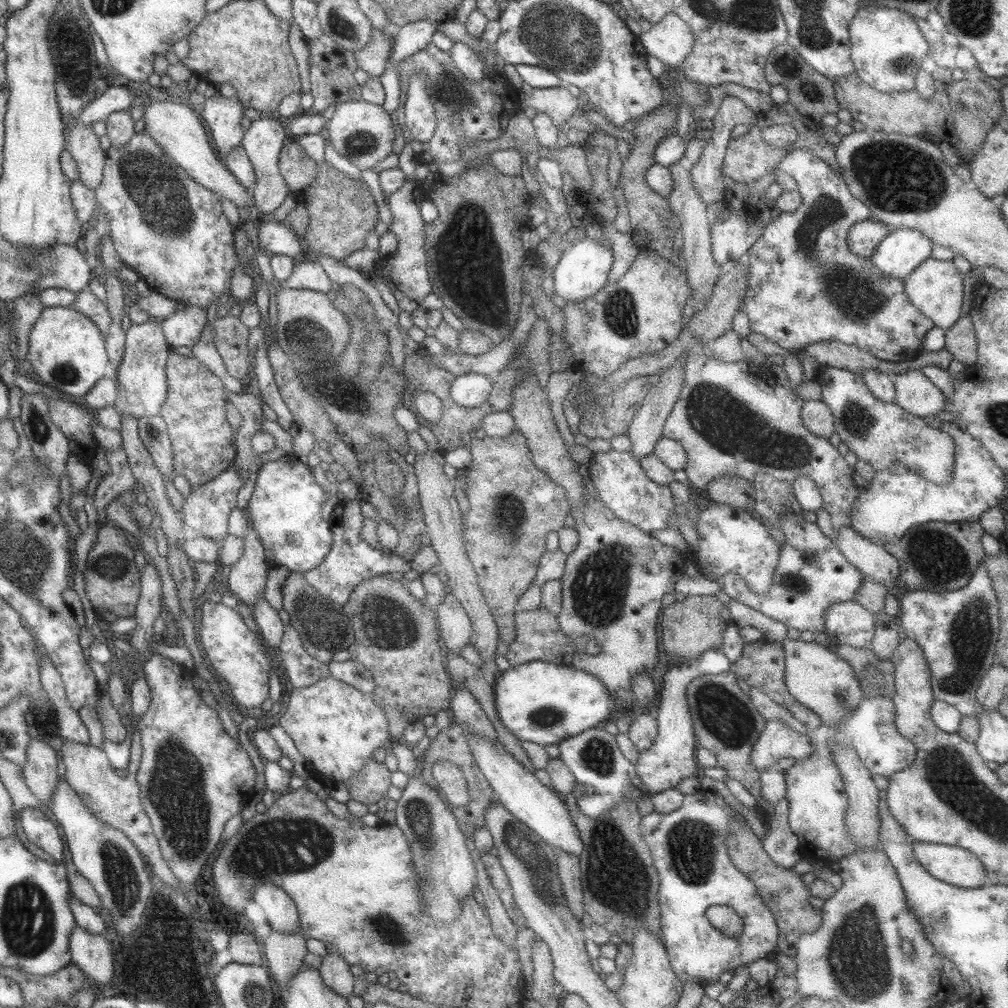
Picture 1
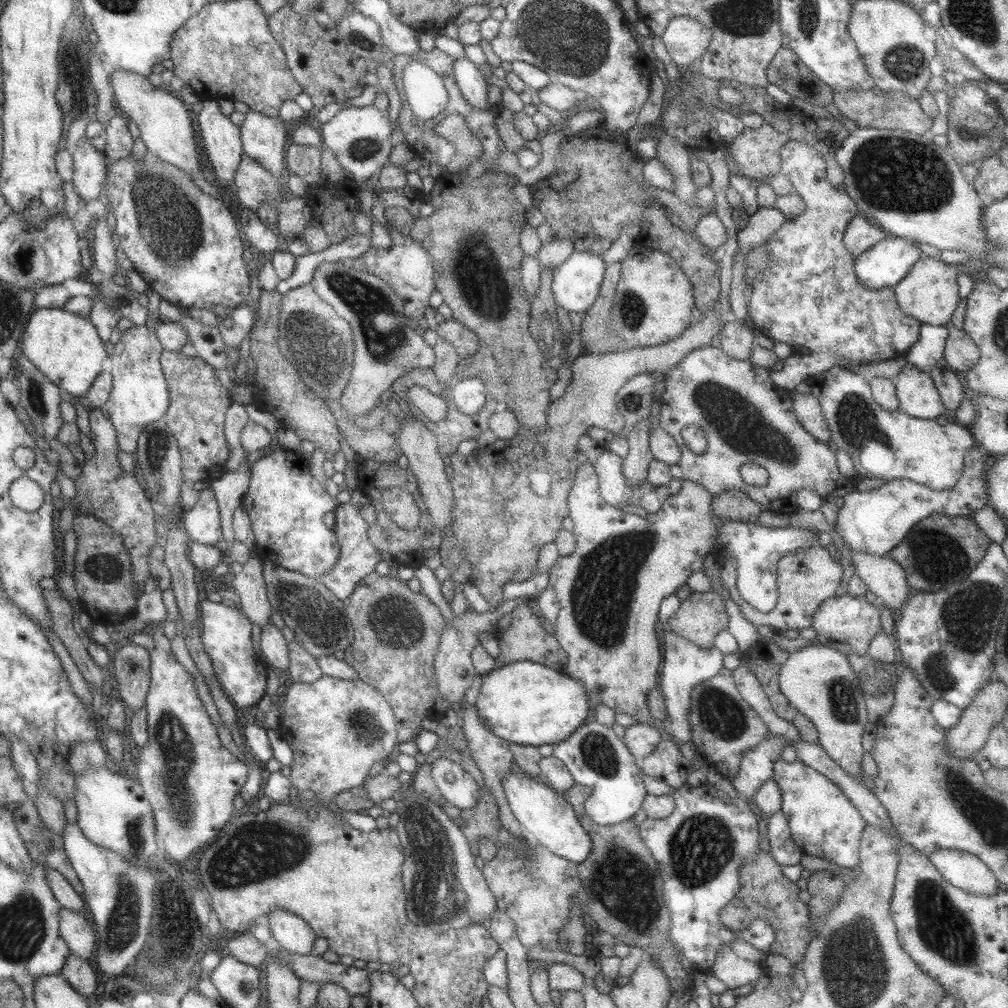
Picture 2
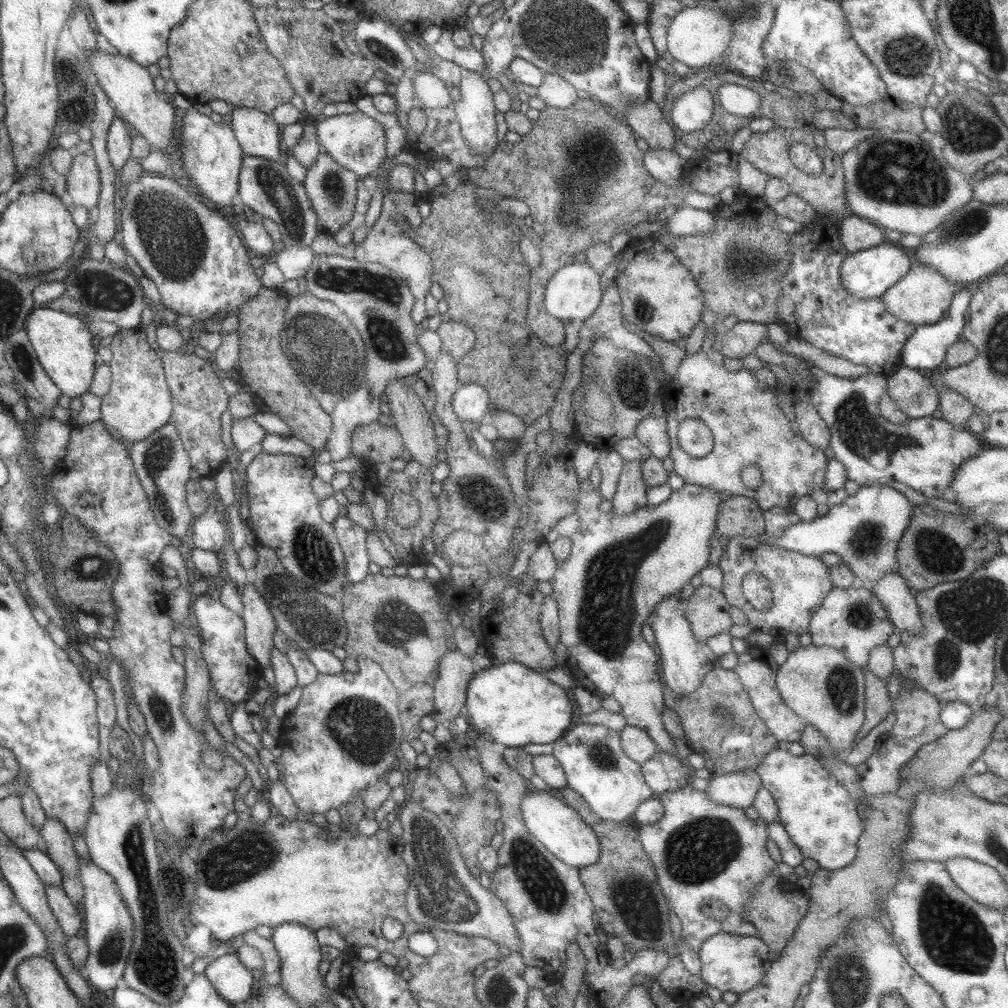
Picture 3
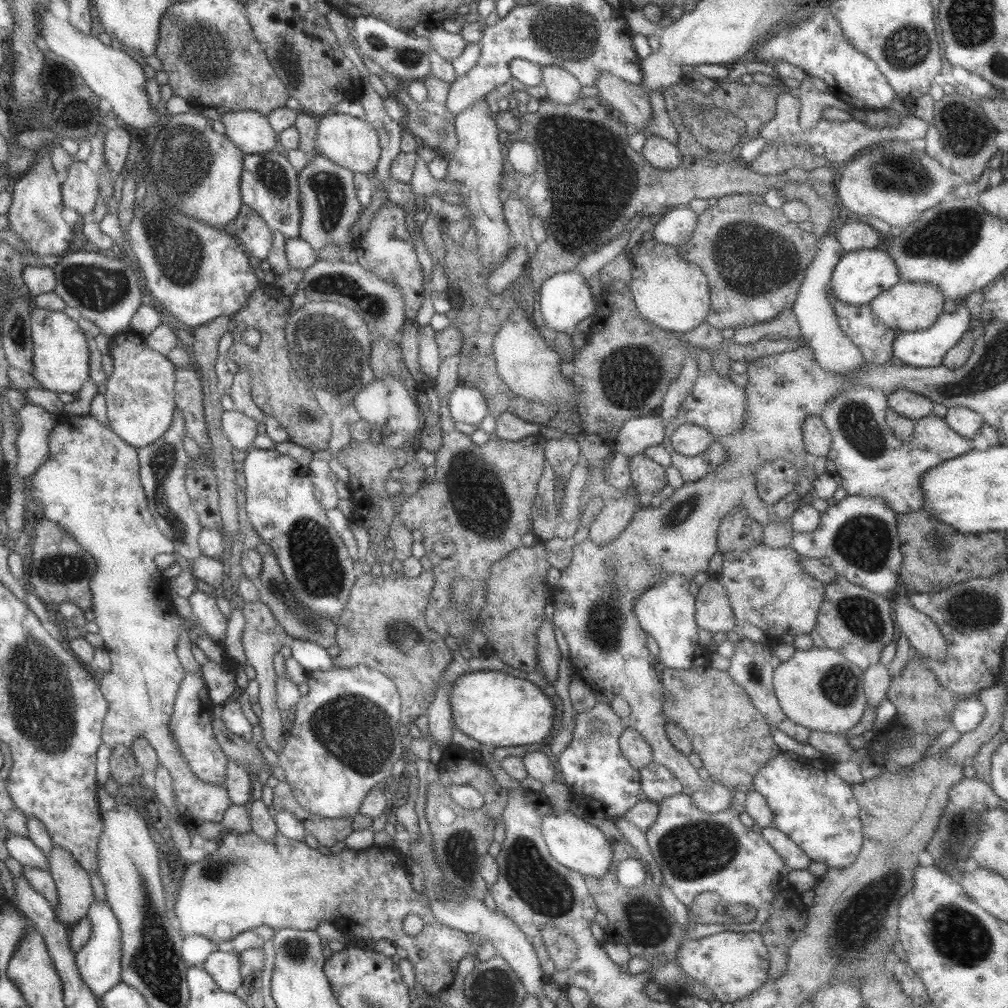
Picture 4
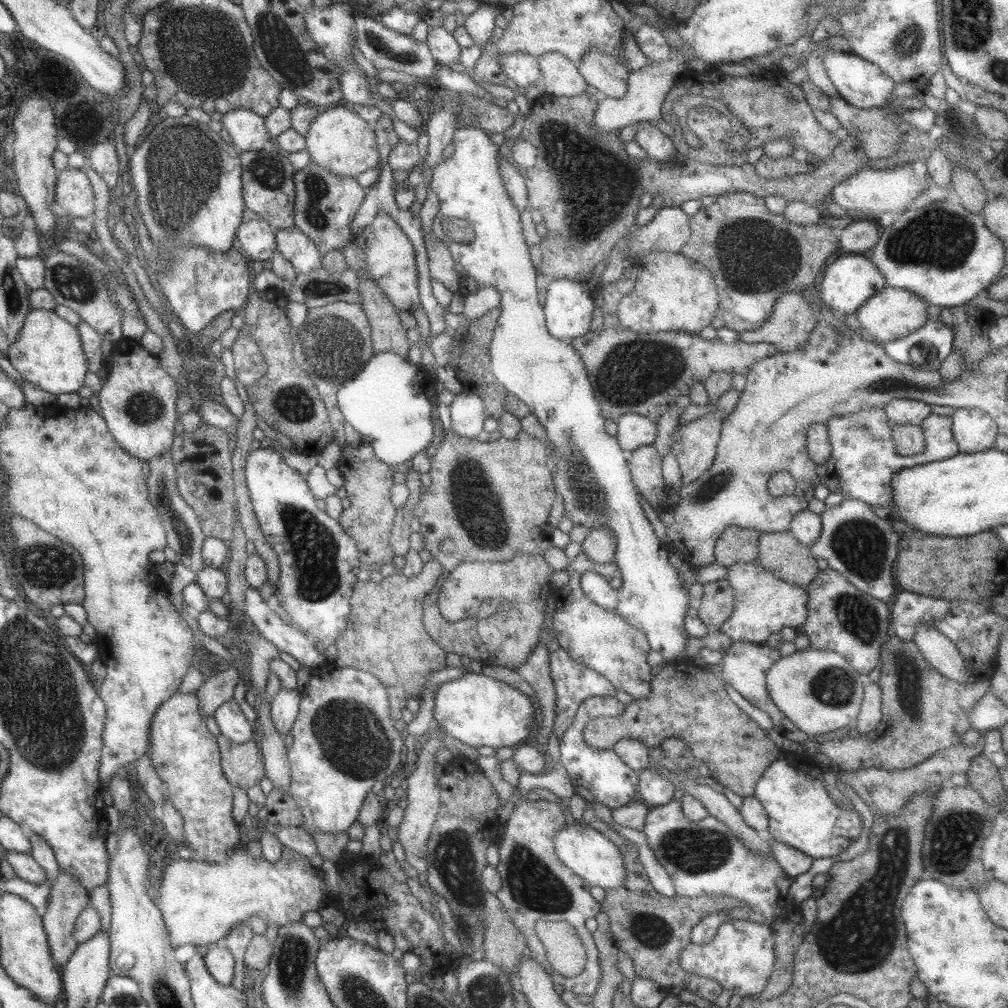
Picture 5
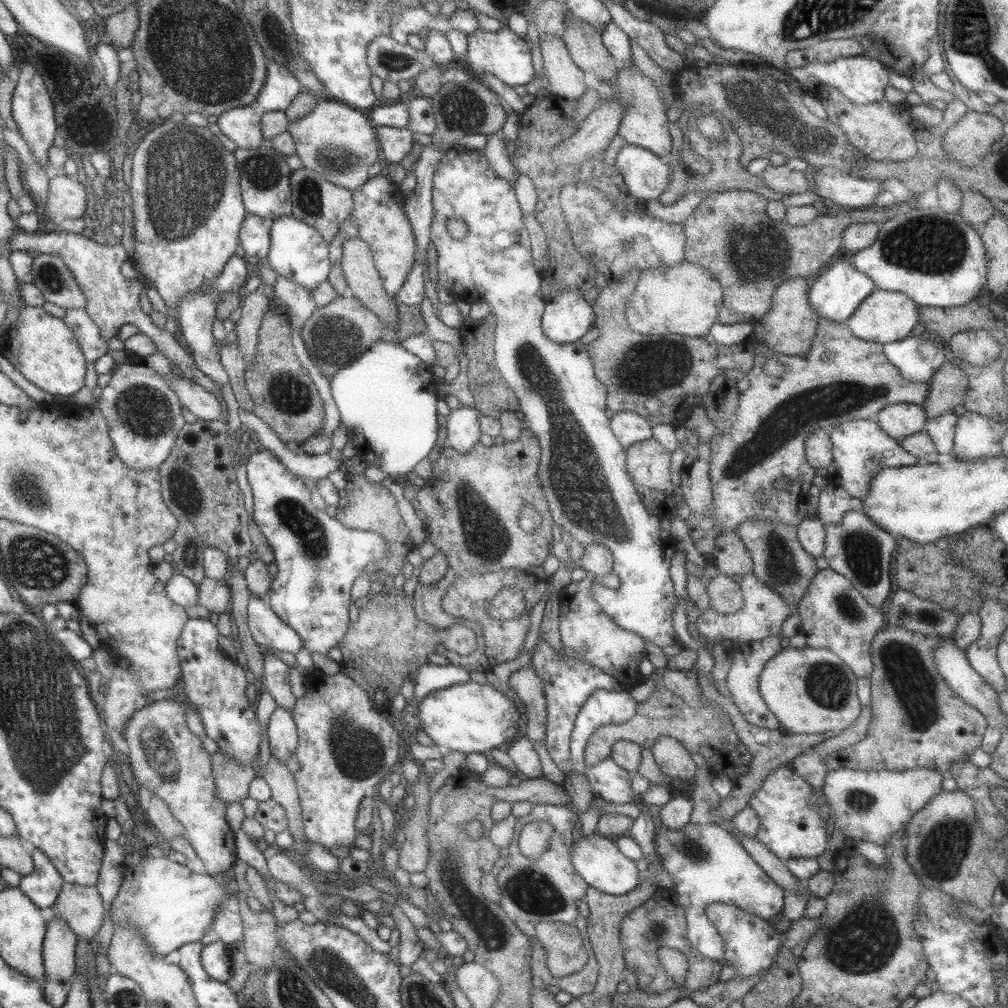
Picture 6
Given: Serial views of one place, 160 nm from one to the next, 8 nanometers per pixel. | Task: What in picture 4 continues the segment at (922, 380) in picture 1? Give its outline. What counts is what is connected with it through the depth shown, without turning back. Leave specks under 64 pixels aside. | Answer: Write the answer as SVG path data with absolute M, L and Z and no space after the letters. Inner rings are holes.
M901 388L886 396L886 407L888 410L916 421L928 416L933 409L934 403L931 400L921 397L909 390Z

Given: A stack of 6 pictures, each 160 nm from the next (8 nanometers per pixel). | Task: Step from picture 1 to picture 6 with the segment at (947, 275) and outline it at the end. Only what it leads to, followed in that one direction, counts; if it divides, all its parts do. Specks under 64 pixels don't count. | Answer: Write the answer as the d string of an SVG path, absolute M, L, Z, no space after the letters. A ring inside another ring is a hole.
M876 288L859 303L845 323L856 338L883 346L906 338L910 334L919 320L916 306L917 304L901 292L889 292Z

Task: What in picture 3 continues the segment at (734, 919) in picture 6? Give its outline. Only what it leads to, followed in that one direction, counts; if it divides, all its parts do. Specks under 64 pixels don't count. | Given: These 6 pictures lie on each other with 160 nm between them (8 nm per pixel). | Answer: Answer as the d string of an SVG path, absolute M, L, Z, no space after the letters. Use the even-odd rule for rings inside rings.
M717 933L708 936L702 943L696 954L701 963L698 978L721 993L734 992L738 995L751 990L759 984L765 971L772 964L767 946L759 937Z

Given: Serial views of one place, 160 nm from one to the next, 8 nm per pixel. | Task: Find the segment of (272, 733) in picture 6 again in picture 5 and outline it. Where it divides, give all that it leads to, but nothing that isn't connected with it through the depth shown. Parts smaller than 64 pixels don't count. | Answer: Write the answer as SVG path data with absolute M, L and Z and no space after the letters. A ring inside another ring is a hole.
M280 688L270 702L270 719L279 736L289 735L298 713L301 692Z

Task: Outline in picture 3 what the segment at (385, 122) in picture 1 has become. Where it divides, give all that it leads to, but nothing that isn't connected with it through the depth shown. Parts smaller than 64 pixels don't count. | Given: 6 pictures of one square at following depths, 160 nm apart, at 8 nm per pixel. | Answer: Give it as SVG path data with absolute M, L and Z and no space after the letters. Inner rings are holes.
M358 111L352 114L320 117L315 125L321 151L327 153L339 166L360 178L380 170L380 164L386 158L386 137L380 122Z

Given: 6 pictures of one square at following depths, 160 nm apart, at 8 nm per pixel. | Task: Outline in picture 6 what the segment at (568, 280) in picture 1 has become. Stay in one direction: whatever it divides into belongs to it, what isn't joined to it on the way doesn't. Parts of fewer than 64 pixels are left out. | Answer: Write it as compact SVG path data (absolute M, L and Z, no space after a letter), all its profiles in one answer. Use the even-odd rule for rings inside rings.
M566 289L545 300L540 325L547 339L570 345L589 332L595 320L592 306L581 295Z

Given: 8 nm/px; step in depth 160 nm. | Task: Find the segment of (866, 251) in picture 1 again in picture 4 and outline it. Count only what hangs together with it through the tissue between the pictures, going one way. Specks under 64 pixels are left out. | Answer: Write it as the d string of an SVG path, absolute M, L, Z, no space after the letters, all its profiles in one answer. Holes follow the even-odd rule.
M854 217L843 220L833 230L833 233L845 253L854 250L873 249L877 244L877 238L879 238L879 232L867 225L863 219Z

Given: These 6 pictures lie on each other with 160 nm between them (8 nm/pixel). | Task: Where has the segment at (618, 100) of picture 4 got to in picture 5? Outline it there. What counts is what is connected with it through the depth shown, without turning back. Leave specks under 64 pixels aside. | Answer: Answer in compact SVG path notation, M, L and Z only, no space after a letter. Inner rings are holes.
M591 47L583 51L582 57L577 64L578 73L584 78L589 86L597 88L600 96L621 98L627 90L627 81L629 71L621 63L618 63L613 57L608 56L599 47Z

